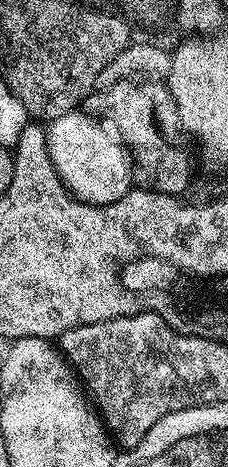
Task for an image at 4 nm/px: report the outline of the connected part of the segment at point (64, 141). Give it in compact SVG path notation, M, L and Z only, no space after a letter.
M75 110L49 121L46 147L50 150L58 177L66 184L70 195L86 204L108 205L130 192L132 157L117 139L114 141L92 117L81 111Z

